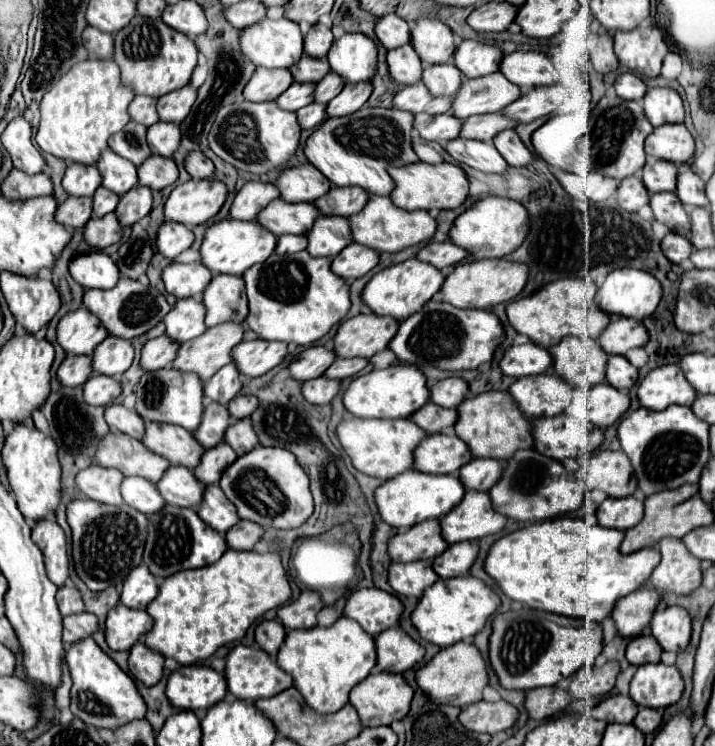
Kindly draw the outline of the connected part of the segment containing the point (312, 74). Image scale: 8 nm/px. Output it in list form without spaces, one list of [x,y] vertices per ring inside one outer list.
[[[303,55],[301,61],[297,61],[297,65],[289,67],[289,71],[297,83],[317,83],[331,69],[329,69],[329,63],[325,59],[315,59],[315,57]]]

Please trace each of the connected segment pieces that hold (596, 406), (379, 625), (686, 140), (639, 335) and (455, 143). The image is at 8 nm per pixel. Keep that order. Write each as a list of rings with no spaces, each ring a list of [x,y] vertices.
[[[599,383],[589,391],[589,417],[591,423],[605,429],[613,425],[629,407],[629,395],[617,391],[607,383]]]
[[[377,587],[371,589],[357,589],[347,597],[343,615],[355,619],[363,631],[377,637],[381,631],[395,627],[399,615],[403,613],[401,601]]]
[[[663,125],[645,139],[645,153],[671,163],[687,163],[693,157],[695,143],[685,125]]]
[[[613,315],[597,341],[607,355],[625,355],[633,347],[643,347],[647,339],[649,335],[641,323]]]
[[[451,139],[443,145],[443,149],[463,165],[479,169],[483,173],[503,173],[507,169],[505,159],[493,147],[493,139],[489,143],[475,139]]]

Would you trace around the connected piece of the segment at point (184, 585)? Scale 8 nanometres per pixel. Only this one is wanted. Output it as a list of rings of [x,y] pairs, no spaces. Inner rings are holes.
[[[227,549],[219,561],[193,571],[179,571],[161,583],[159,595],[147,607],[147,613],[153,617],[153,627],[145,633],[145,645],[163,657],[173,657],[181,665],[199,663],[213,655],[221,645],[239,641],[255,619],[259,619],[265,611],[283,605],[289,597],[291,587],[277,553]]]

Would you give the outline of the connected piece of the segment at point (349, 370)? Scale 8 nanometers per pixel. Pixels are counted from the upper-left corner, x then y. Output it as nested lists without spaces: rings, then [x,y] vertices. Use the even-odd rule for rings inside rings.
[[[335,359],[333,365],[323,373],[323,377],[327,379],[345,379],[345,377],[351,377],[355,375],[357,371],[361,371],[369,361],[367,359]]]

